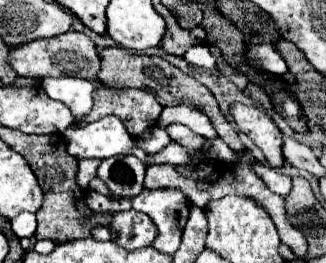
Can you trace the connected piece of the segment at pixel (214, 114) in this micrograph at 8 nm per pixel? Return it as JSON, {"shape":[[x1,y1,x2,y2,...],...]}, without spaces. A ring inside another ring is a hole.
{"shape":[[107,47,107,49,101,49,101,71,99,71,99,81,103,81,105,85,109,87,133,87,133,89,145,89,145,91,151,91,155,95,155,99,167,107,167,105,191,105,191,107,199,107,213,123,217,135,237,153,243,153,245,147,243,143,239,141,237,133,233,131,233,127,229,125,229,121,223,117,223,113,219,111,217,107,217,101,213,97,213,93,201,85,199,81,195,81,191,75,183,73,181,69,177,69,175,65,167,63,163,57,157,57,157,55,137,55,137,53,131,53,123,47]]}

